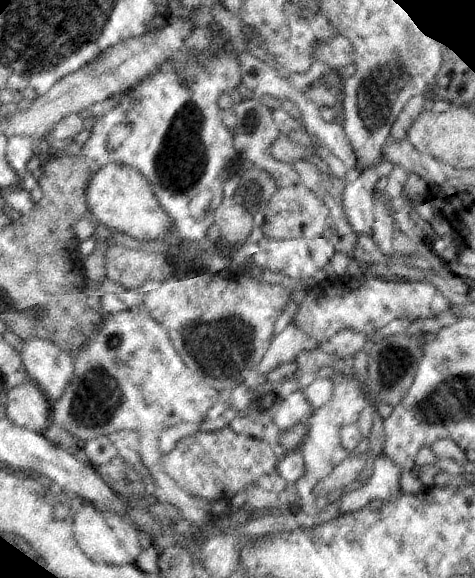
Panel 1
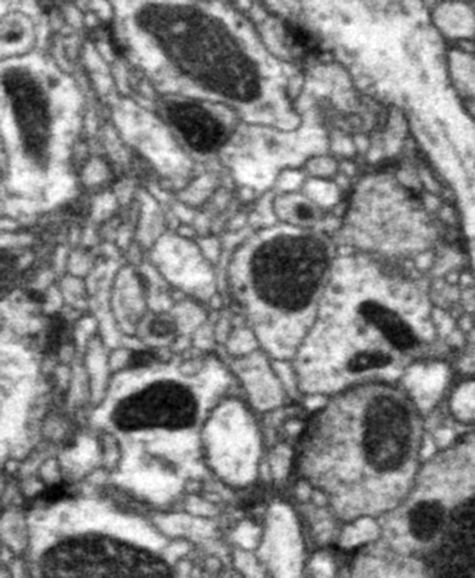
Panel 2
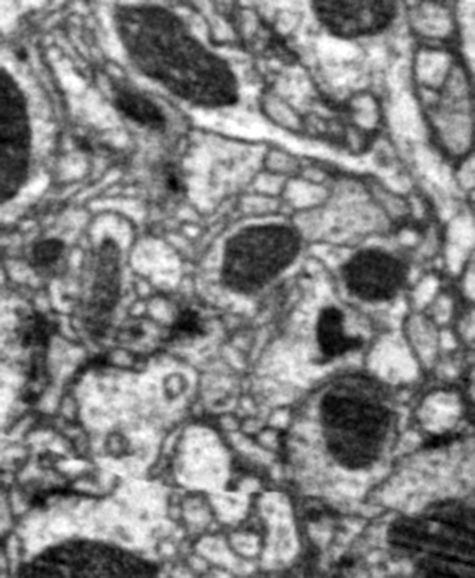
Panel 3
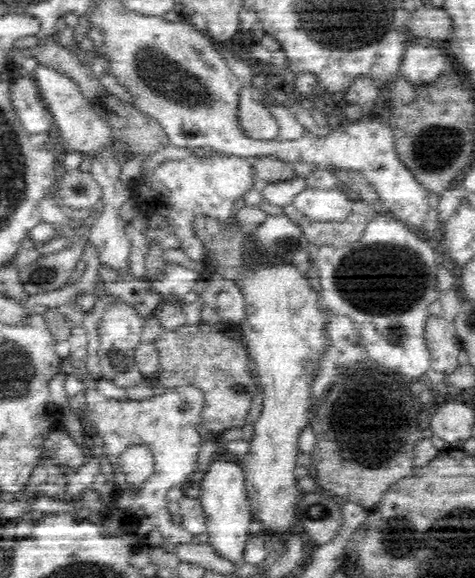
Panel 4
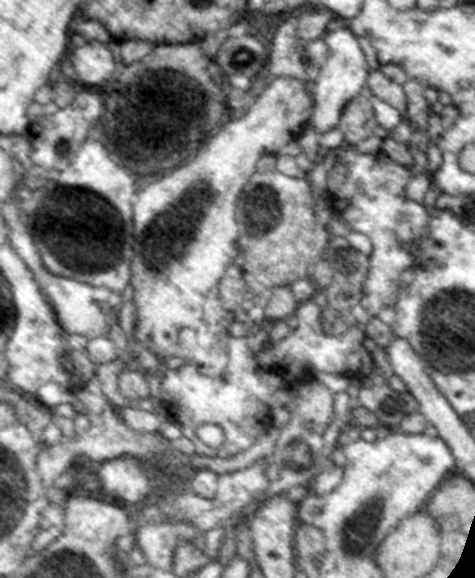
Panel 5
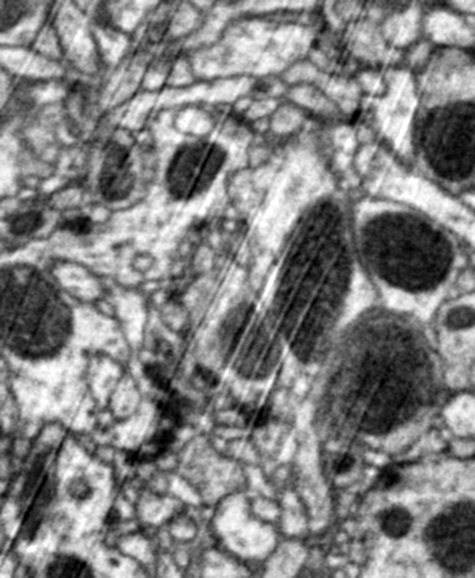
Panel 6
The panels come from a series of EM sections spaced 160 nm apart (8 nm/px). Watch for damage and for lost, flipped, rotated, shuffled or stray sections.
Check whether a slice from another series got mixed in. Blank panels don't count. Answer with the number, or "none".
none

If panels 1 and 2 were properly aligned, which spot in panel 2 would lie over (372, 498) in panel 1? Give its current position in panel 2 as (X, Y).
(332, 68)

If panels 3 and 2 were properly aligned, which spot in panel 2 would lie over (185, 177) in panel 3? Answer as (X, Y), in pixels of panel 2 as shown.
(215, 178)

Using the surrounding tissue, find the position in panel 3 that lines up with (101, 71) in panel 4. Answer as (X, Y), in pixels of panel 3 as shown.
(105, 51)

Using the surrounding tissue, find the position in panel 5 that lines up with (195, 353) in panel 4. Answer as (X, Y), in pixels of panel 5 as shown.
(280, 254)

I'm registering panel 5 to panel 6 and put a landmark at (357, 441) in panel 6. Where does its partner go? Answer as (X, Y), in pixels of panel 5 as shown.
(207, 77)

